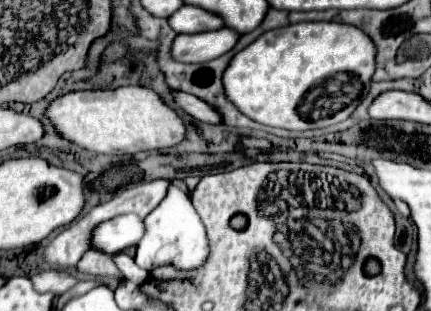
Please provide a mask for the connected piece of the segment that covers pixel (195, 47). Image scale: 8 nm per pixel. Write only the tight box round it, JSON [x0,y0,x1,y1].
[170,27,240,63]

